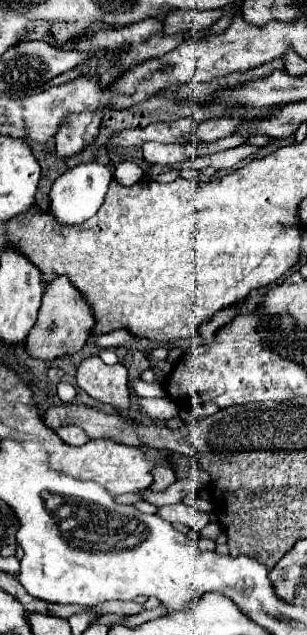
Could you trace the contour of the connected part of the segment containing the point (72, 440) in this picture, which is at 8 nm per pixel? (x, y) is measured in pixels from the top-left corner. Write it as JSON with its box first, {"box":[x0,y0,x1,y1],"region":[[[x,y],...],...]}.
{"box":[57,427,89,447],"region":[[[61,427],[57,431],[57,435],[63,439],[63,443],[67,443],[71,447],[79,447],[79,445],[85,445],[89,441],[89,437],[79,427]]]}

